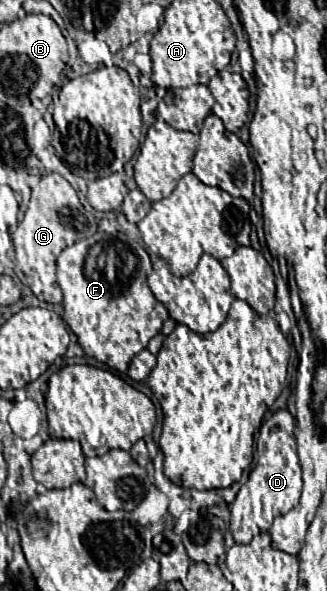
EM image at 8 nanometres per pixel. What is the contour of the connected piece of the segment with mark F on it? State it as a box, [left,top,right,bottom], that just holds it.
[56,233,168,373]

